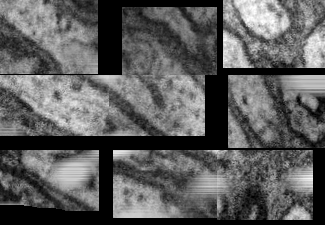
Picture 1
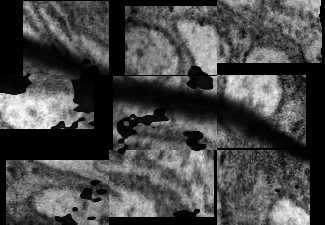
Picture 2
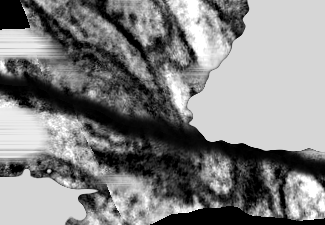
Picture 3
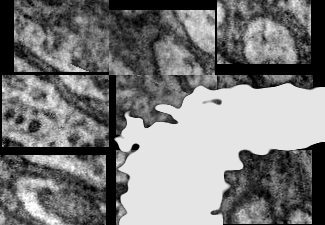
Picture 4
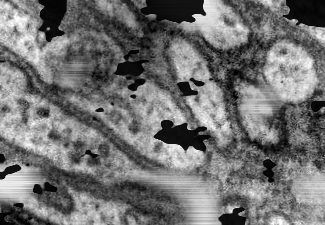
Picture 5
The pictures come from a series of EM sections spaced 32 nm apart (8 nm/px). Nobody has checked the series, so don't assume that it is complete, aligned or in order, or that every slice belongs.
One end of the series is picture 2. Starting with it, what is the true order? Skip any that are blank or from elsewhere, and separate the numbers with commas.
2, 3, 1, 5, 4

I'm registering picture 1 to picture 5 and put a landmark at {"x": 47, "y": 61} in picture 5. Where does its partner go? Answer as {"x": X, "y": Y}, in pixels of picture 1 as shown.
{"x": 70, "y": 49}

